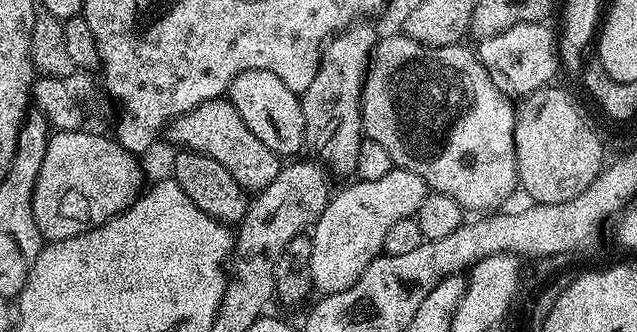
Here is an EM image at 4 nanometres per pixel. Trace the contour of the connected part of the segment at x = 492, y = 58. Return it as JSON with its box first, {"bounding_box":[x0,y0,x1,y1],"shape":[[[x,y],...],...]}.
{"bounding_box":[475,23,559,95],"shape":[[[523,23],[494,37],[484,38],[478,44],[481,46],[476,46],[475,52],[482,65],[496,74],[507,89],[509,84],[510,94],[528,95],[537,89],[544,89],[552,82],[549,80],[559,73],[558,38],[554,30],[552,33],[547,26],[545,23]]]}

